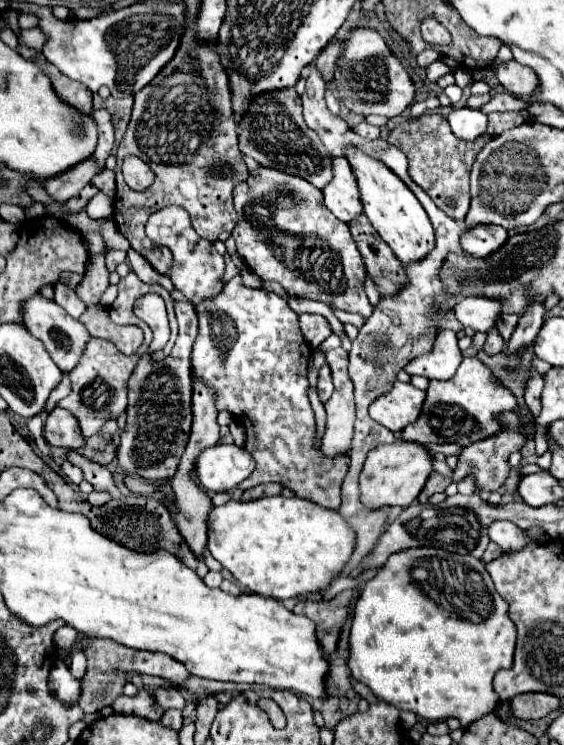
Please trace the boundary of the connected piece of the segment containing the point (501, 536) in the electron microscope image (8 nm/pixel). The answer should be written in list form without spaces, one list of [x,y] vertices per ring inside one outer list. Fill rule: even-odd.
[[[494,521],[494,523],[490,523],[488,535],[490,535],[490,541],[500,545],[504,553],[520,551],[526,543],[534,541],[534,539],[526,537],[520,527],[514,527],[514,523],[510,523],[510,521]]]

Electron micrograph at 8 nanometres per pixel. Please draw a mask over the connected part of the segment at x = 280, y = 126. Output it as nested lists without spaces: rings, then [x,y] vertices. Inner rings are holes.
[[[294,87],[286,91],[274,91],[274,95],[258,95],[258,99],[250,103],[246,119],[240,123],[238,141],[240,151],[258,161],[262,167],[274,167],[302,177],[318,189],[324,189],[332,179],[332,157],[318,139],[316,131],[306,127],[302,117],[302,103]]]

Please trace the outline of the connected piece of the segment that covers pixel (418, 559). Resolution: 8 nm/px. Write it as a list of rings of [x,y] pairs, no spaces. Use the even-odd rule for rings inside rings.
[[[410,549],[410,551],[400,551],[390,555],[388,563],[378,571],[374,579],[370,579],[356,601],[354,607],[354,617],[352,617],[352,629],[350,629],[350,659],[348,659],[348,669],[358,679],[360,683],[368,685],[380,699],[392,703],[394,707],[402,711],[412,711],[414,715],[426,719],[426,721],[446,721],[448,717],[456,717],[462,727],[472,725],[474,721],[482,719],[484,715],[492,713],[500,705],[500,697],[494,693],[494,675],[500,669],[510,669],[512,667],[512,657],[514,657],[514,645],[516,645],[516,631],[514,623],[510,623],[508,617],[508,603],[496,593],[494,583],[490,575],[486,573],[486,567],[482,561],[470,557],[470,555],[454,555],[448,551],[438,551],[438,549]]]

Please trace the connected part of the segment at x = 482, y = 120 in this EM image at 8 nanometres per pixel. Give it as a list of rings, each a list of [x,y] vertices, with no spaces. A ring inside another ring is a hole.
[[[468,107],[452,109],[446,119],[448,119],[454,135],[458,135],[458,139],[466,139],[466,141],[474,141],[478,135],[482,135],[486,131],[486,125],[488,125],[488,117],[484,113],[480,113],[476,109],[468,109]]]

